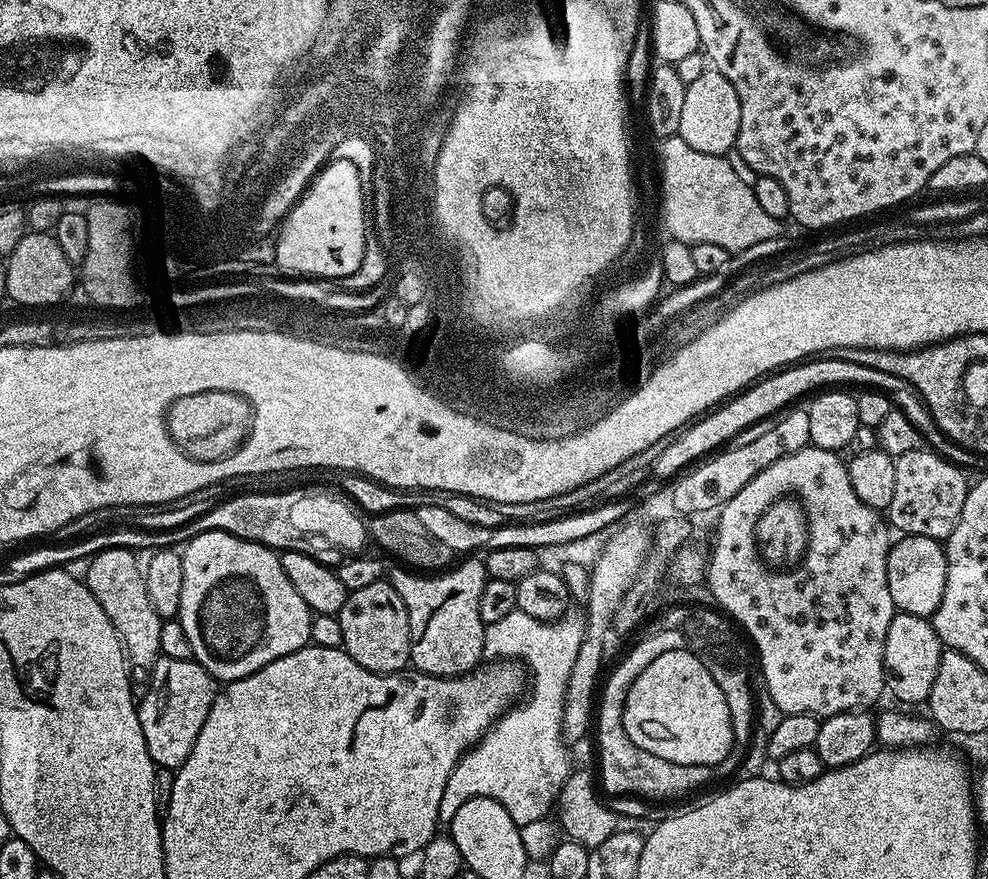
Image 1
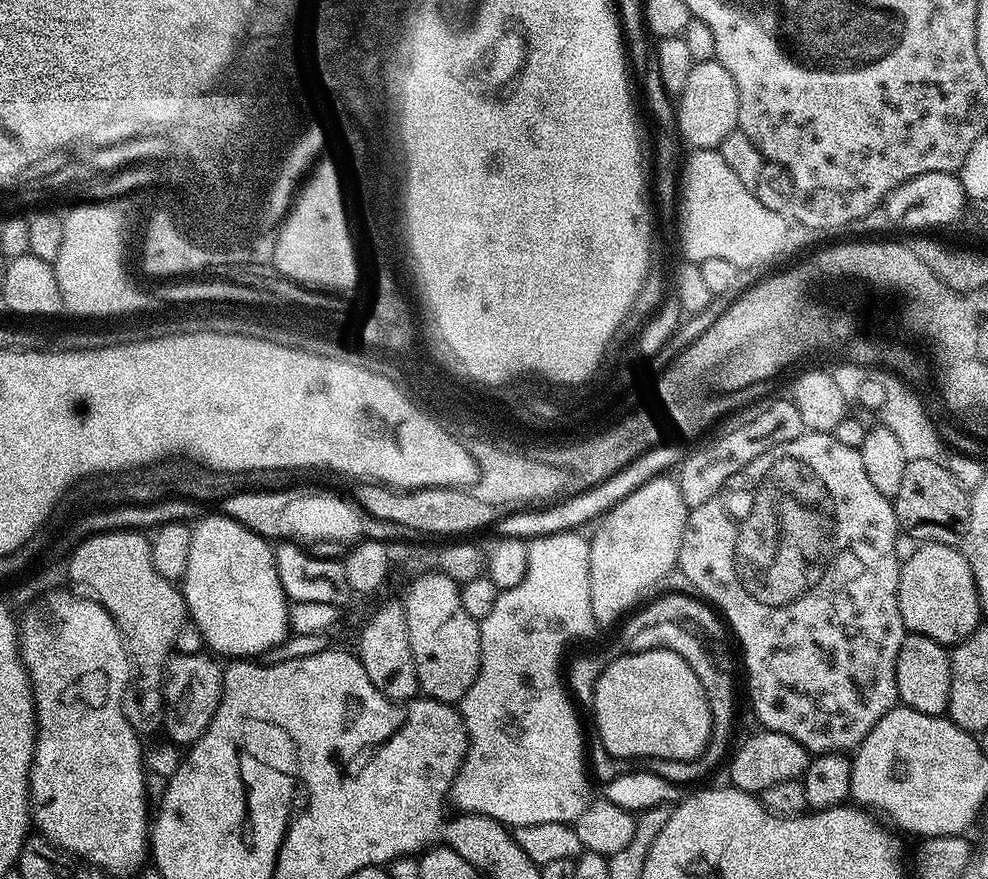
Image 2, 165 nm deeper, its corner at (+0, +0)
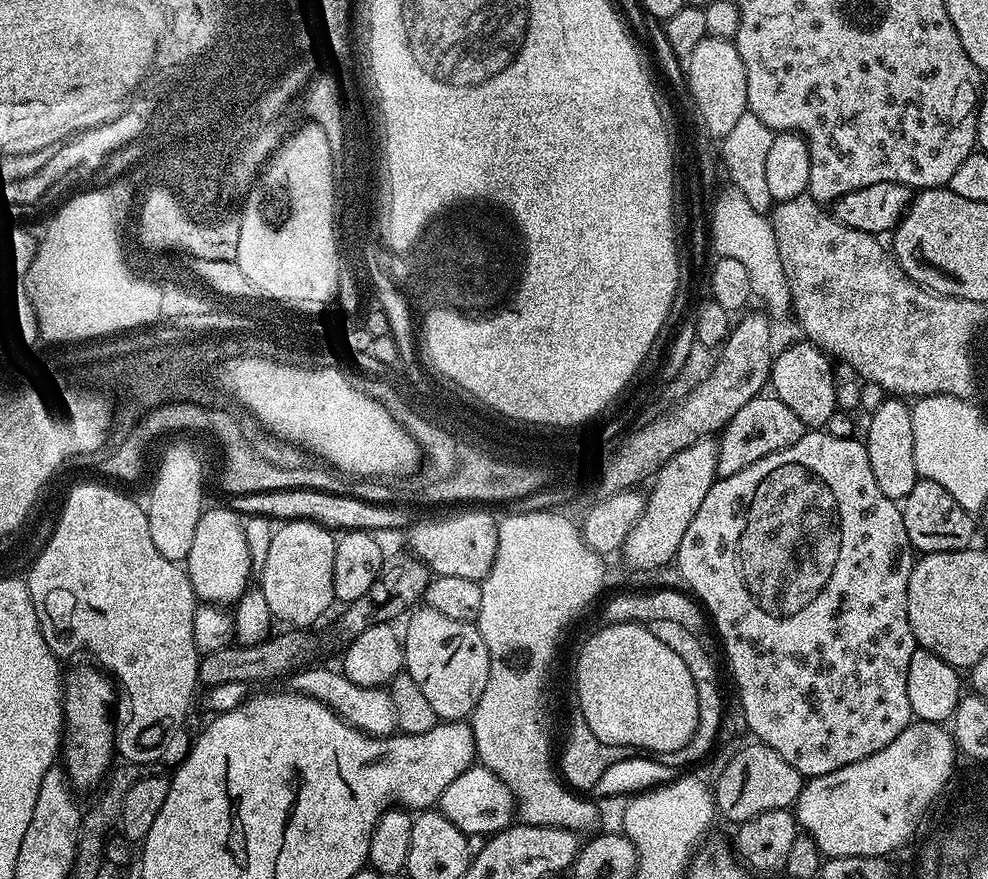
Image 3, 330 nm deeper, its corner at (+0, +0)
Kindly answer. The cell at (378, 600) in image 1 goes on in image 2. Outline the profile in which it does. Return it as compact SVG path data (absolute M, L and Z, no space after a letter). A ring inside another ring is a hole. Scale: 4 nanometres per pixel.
M399 599L386 601L369 614L368 621L360 628L358 655L366 670L366 678L374 682L374 686L383 696L401 702L417 699L420 683L414 666L414 654L410 650L406 610Z

